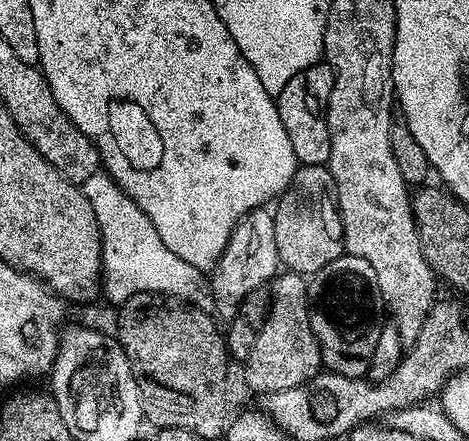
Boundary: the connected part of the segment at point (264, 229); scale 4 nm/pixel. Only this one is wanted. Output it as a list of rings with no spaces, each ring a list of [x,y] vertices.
[[[259,207],[253,212],[248,212],[235,226],[219,262],[213,267],[208,277],[214,298],[213,312],[222,321],[230,322],[235,318],[247,294],[251,294],[256,288],[266,287],[278,275],[281,267],[279,250],[275,250],[275,226],[272,211]]]

